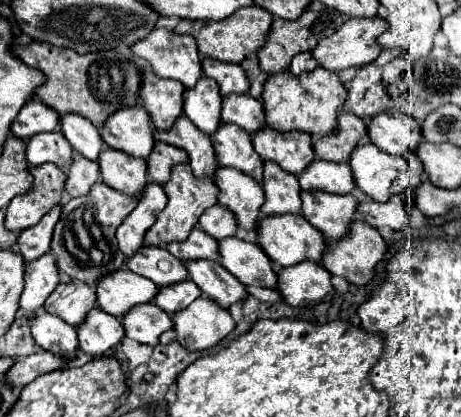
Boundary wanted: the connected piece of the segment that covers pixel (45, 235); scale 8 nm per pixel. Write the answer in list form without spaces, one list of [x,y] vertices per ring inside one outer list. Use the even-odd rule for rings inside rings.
[[[60,204],[54,206],[36,226],[20,232],[18,252],[24,256],[26,262],[36,260],[50,250],[50,238],[52,238],[52,230],[60,218],[60,208],[62,208]]]

